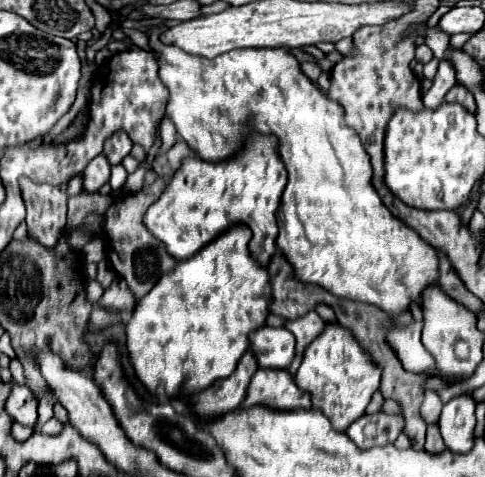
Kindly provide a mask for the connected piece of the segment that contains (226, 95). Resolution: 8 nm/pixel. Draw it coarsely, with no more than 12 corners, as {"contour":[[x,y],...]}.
{"contour":[[148,31],[204,161],[252,129],[288,171],[298,279],[396,315],[436,251],[378,197],[344,109],[290,49],[214,59]]}

